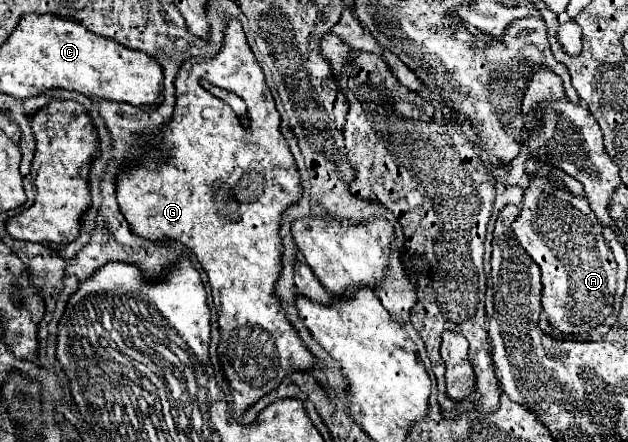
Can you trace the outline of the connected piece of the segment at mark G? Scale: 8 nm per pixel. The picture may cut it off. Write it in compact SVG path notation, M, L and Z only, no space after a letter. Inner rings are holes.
M236 17L228 19L218 55L210 59L190 57L190 61L182 63L174 81L174 97L174 115L162 127L156 151L148 151L148 155L136 163L126 163L116 175L116 199L126 221L138 235L146 239L176 239L196 253L208 275L214 307L218 311L218 359L232 391L234 413L242 415L262 395L278 387L290 371L308 371L314 367L314 355L304 347L298 333L288 323L278 299L272 299L274 281L282 271L282 241L278 235L280 215L288 205L300 199L300 175L288 143L280 133L280 115L274 107L270 89L264 83L262 69L256 63ZM202 77L242 97L248 105L246 121L242 121L222 99L210 95L200 85Z

